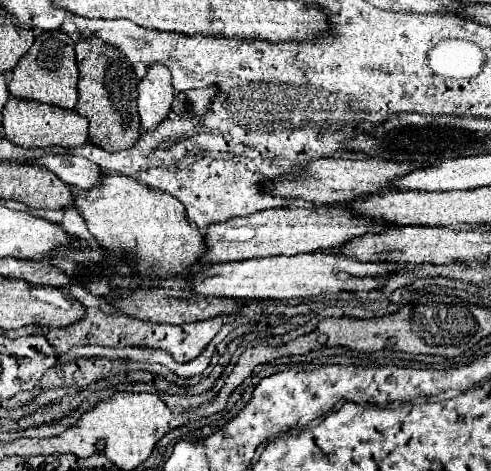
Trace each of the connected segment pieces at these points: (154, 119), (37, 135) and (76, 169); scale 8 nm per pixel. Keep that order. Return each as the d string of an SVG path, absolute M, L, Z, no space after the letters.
M152 62L138 84L138 114L142 130L154 130L170 112L174 98L170 70L162 62Z
M10 98L8 104L4 106L4 134L10 142L18 146L82 146L88 140L88 120L80 116L74 110L62 110L52 104L40 104L36 100L24 100L24 98Z
M46 154L42 158L34 158L32 162L54 172L60 180L64 180L66 184L76 186L80 190L92 188L100 182L100 168L82 156Z

